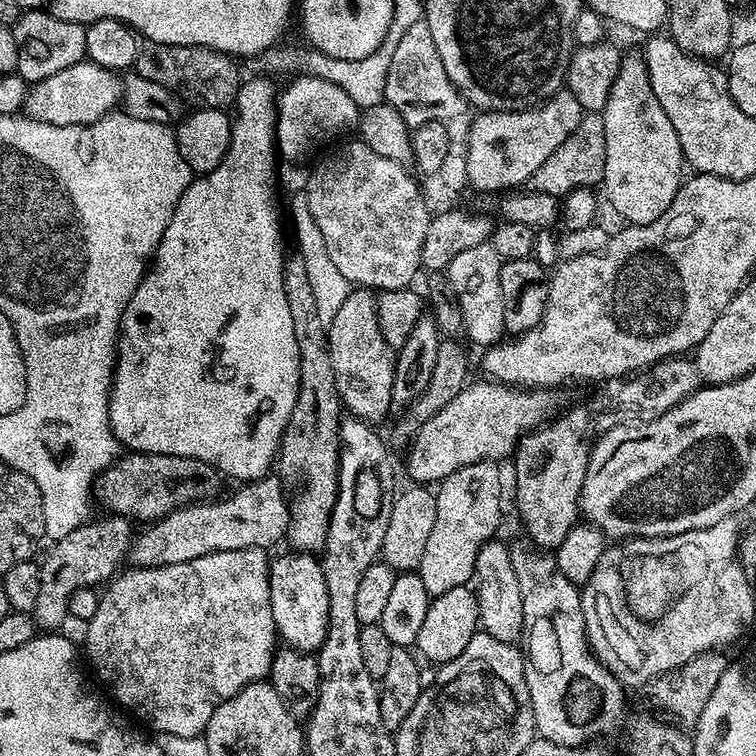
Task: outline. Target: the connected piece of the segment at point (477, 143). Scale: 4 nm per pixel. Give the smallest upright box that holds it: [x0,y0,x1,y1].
[466,90,582,194]

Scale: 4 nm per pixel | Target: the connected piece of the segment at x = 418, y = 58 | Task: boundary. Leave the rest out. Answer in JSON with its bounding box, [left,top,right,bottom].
[384,19,466,129]

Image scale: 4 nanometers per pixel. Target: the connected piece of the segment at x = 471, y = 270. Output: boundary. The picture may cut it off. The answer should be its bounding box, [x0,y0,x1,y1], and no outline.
[446,242,506,350]

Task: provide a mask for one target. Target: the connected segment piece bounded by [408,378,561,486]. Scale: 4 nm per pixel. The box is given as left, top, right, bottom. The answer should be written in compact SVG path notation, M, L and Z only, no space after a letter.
M487 378L481 381L481 384L465 384L461 392L454 394L454 398L450 398L438 414L421 424L411 437L408 476L412 480L409 481L432 486L445 480L454 470L462 470L462 466L483 460L503 461L503 456L511 457L515 453L517 444L527 432L553 419L561 407L551 388L517 388Z

